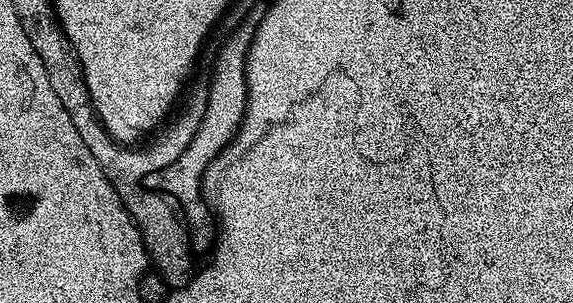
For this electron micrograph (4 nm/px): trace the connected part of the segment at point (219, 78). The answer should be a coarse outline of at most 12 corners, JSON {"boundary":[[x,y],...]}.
{"boundary":[[257,28],[223,38],[206,123],[174,167],[150,179],[174,191],[206,247],[214,227],[198,175],[242,115],[242,68]]}

